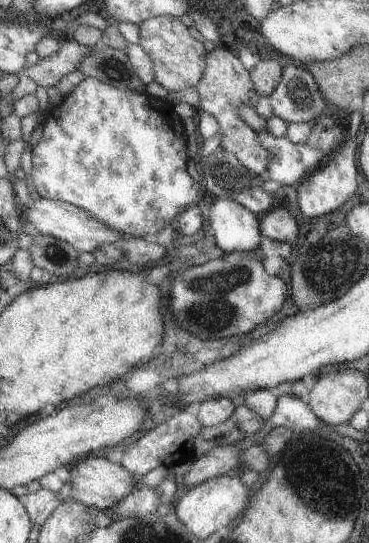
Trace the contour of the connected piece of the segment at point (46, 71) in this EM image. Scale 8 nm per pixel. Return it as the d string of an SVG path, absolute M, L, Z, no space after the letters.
M69 38L62 39L58 50L49 58L39 58L35 65L24 66L20 73L44 89L56 84L63 76L73 72L89 47L80 46Z

